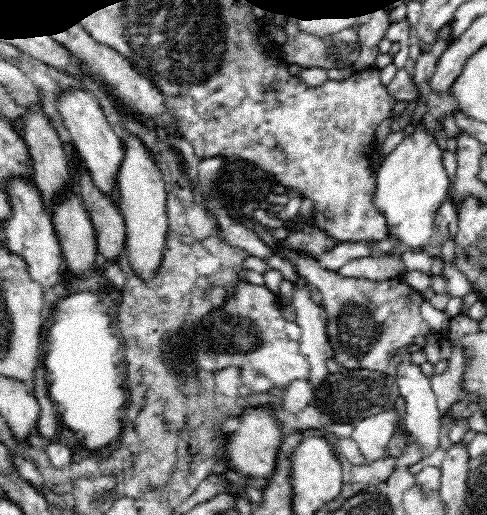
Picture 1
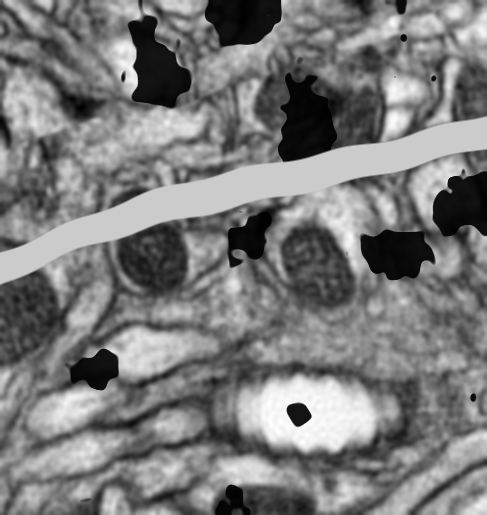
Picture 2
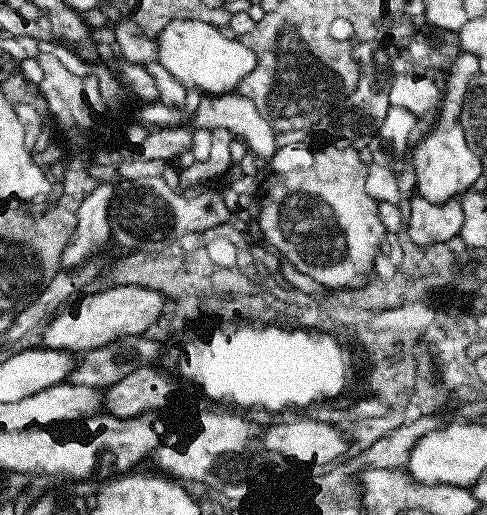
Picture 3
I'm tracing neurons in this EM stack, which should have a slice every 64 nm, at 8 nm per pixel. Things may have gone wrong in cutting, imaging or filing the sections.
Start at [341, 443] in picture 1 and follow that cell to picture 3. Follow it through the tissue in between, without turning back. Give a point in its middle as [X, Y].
[388, 150]

